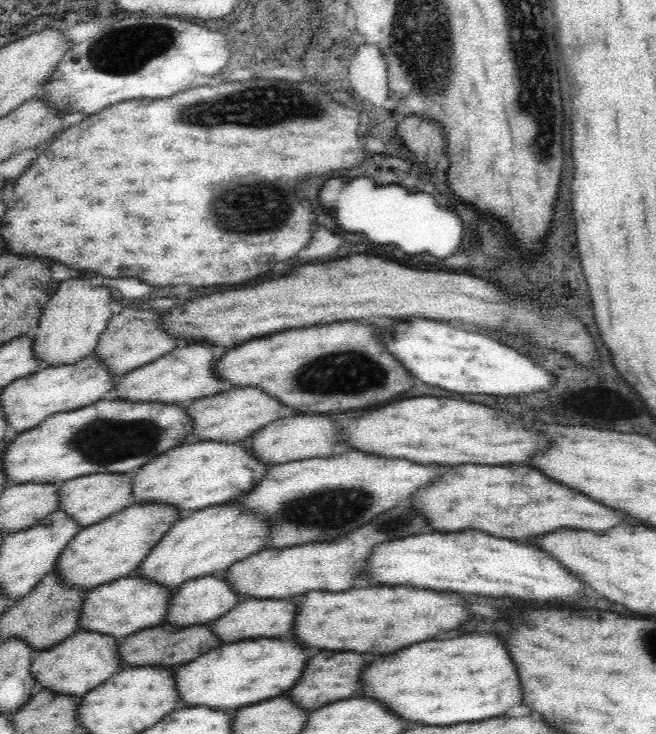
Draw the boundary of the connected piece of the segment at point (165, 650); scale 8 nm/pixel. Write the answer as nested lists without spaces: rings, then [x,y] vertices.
[[[160,623],[158,626],[135,631],[120,642],[120,657],[124,666],[140,667],[144,665],[180,666],[202,656],[205,652],[219,647],[224,642],[214,633],[207,623],[185,627],[174,627],[170,623]]]

